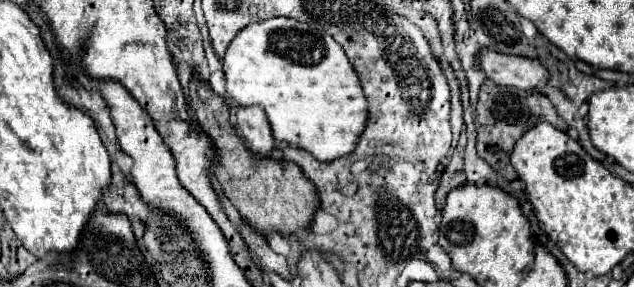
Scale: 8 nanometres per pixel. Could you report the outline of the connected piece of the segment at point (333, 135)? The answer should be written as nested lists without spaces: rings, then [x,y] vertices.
[[[270,18],[246,26],[238,32],[224,56],[226,92],[236,106],[260,104],[266,110],[272,134],[276,140],[294,142],[308,150],[318,162],[332,162],[354,150],[366,128],[368,102],[344,48],[322,32],[312,32],[310,24],[292,18]]]

